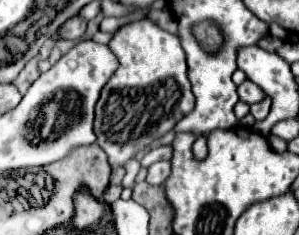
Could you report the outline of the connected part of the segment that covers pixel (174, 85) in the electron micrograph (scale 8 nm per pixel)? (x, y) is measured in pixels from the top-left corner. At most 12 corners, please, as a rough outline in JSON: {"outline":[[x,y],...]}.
{"outline":[[150,18],[110,40],[120,68],[94,134],[112,168],[194,110],[180,38]]}

